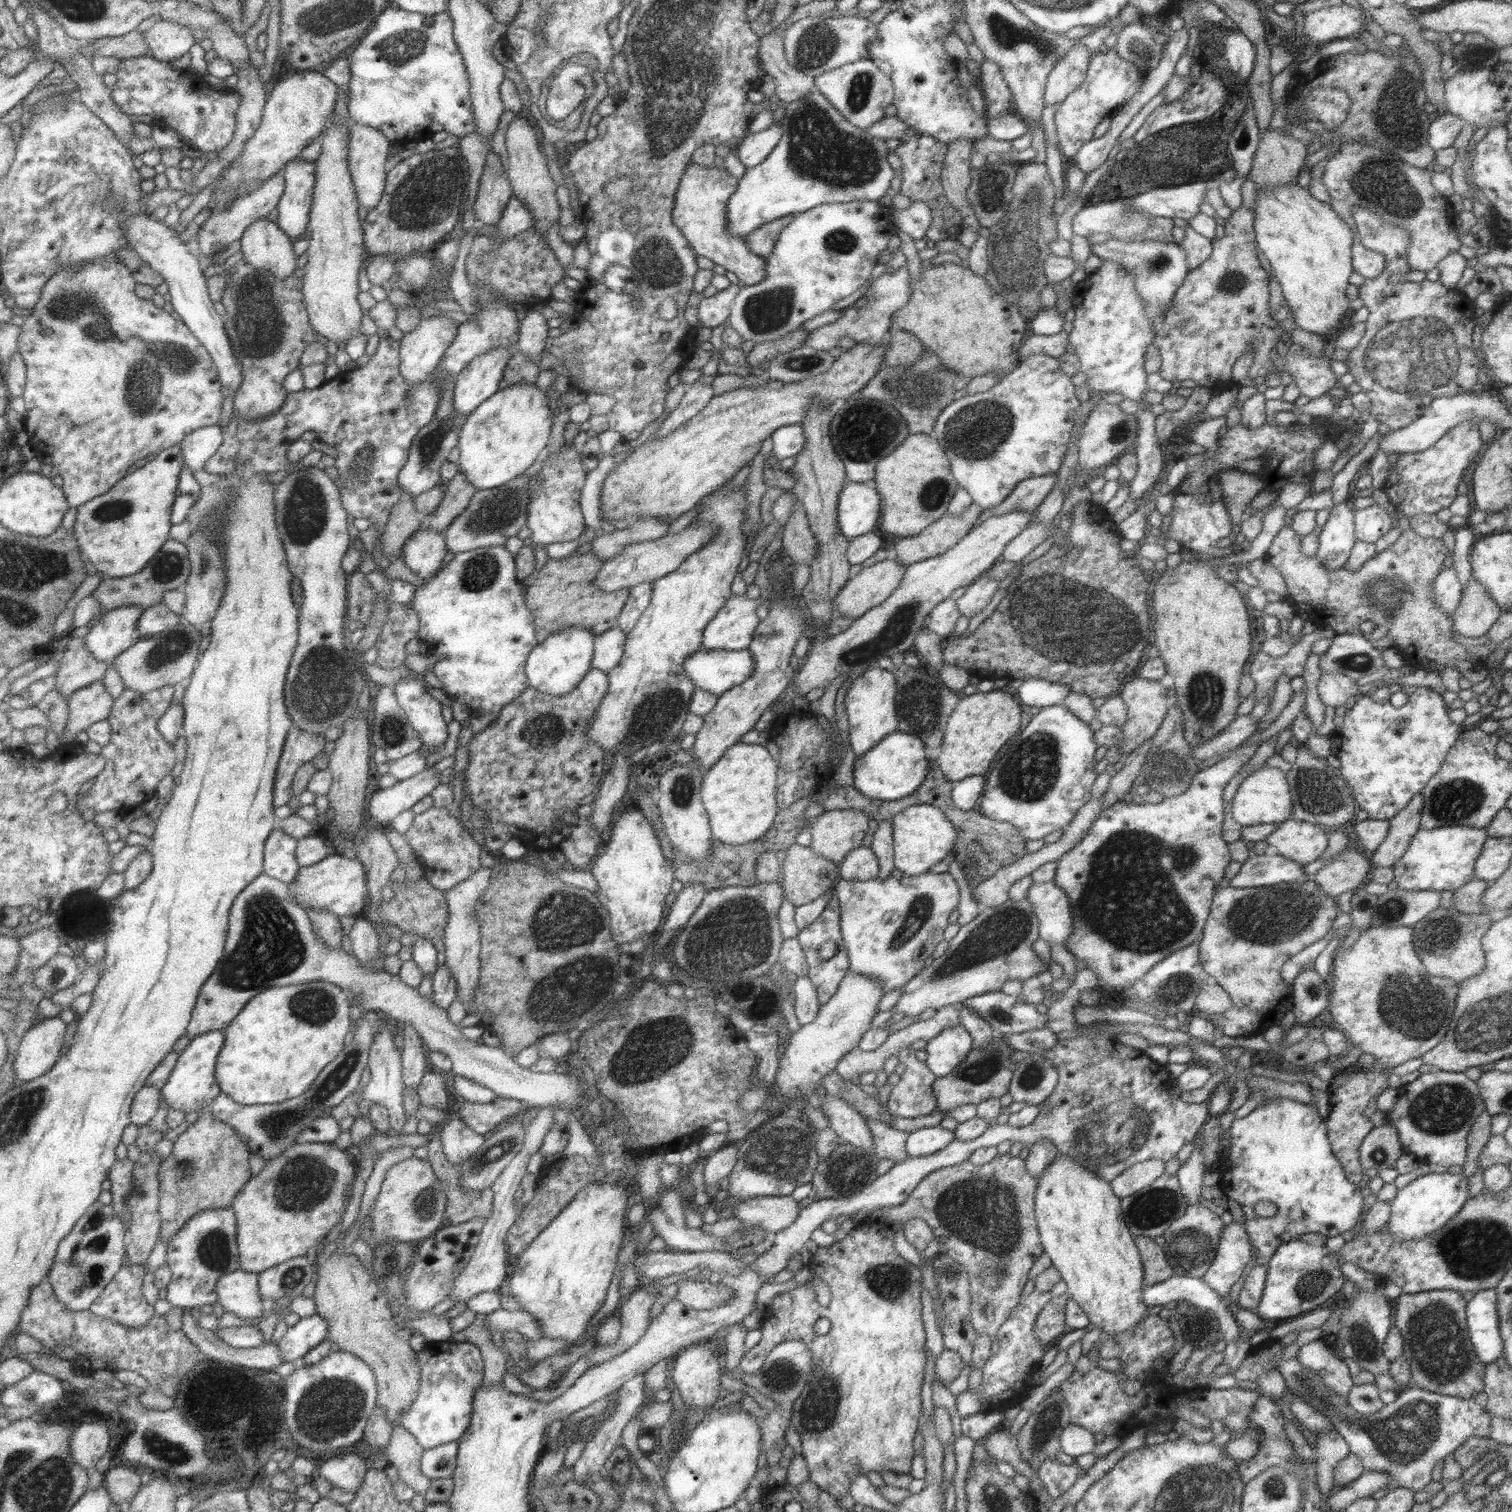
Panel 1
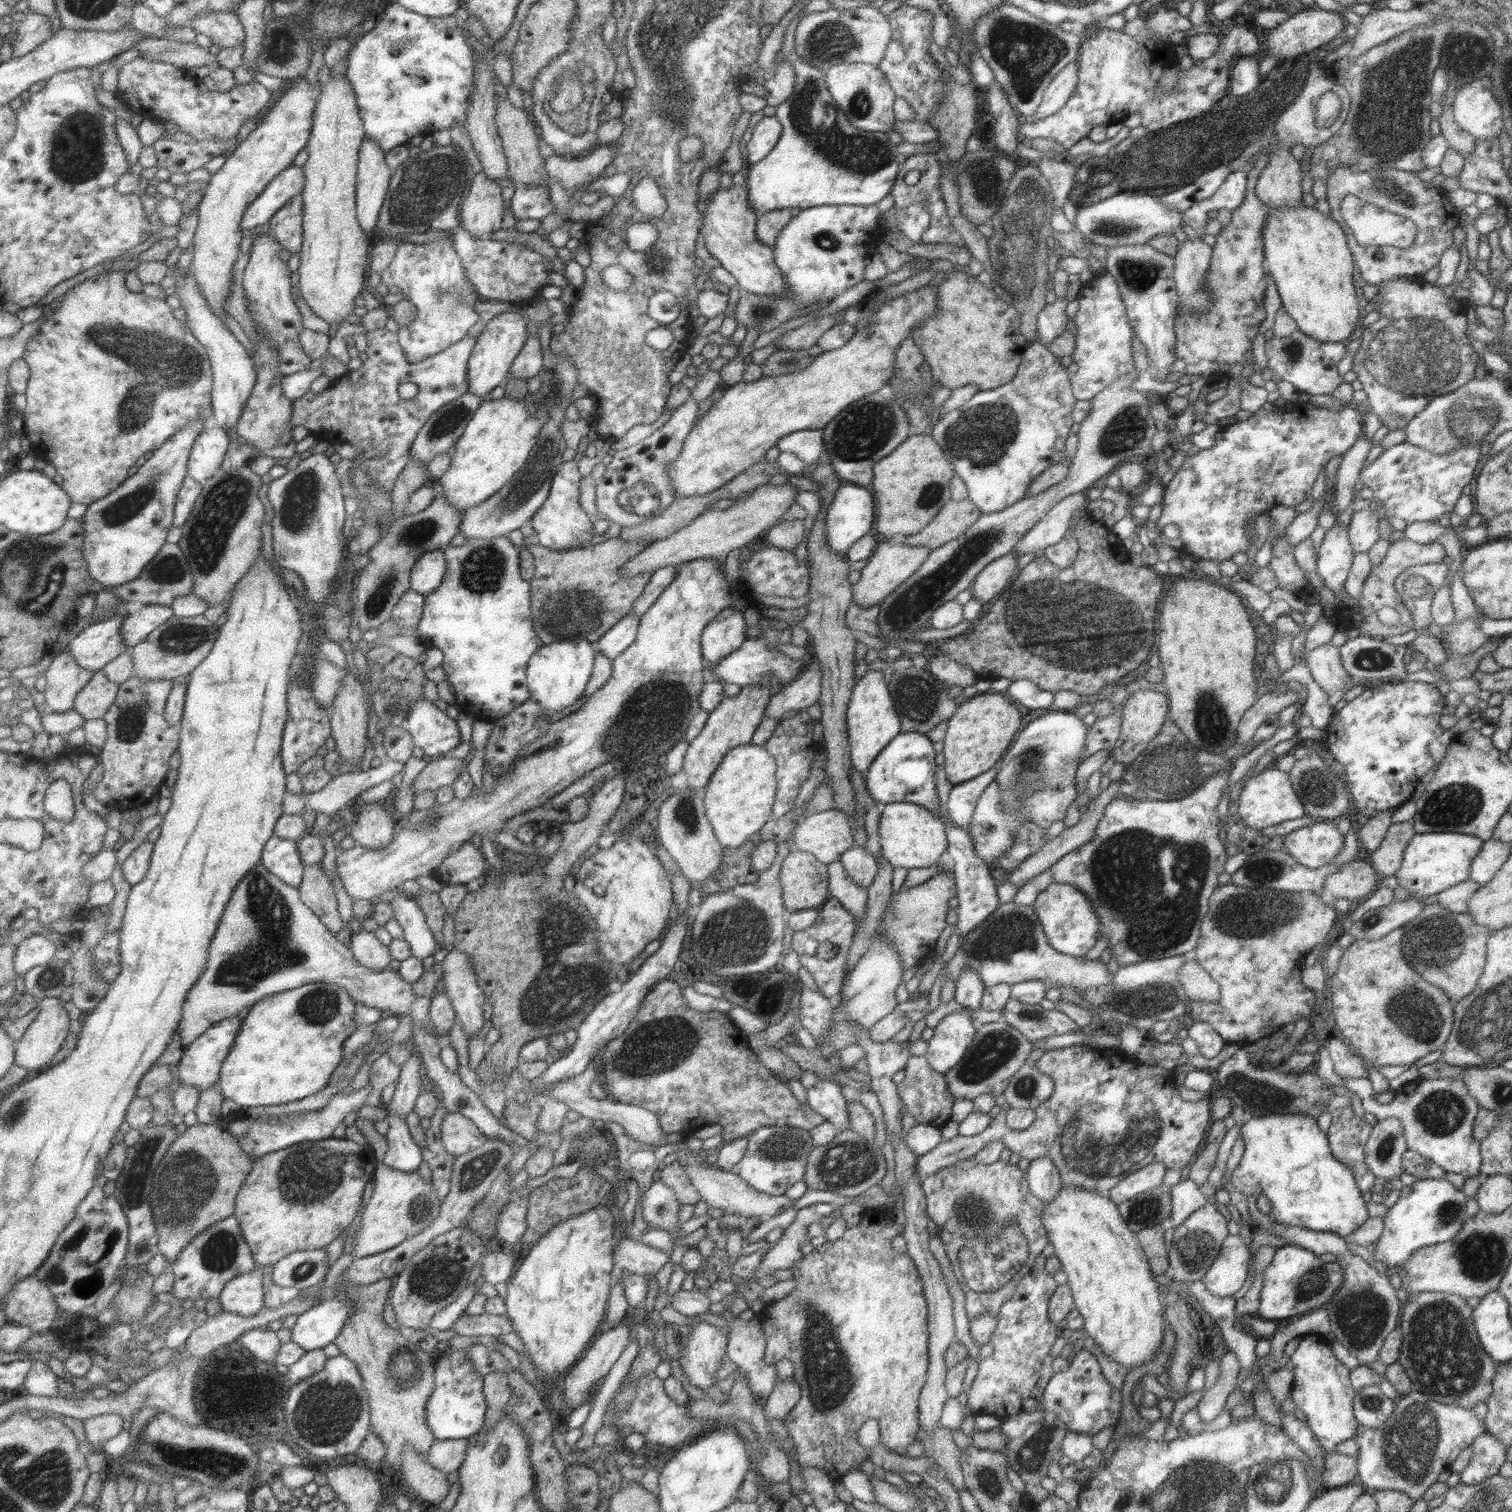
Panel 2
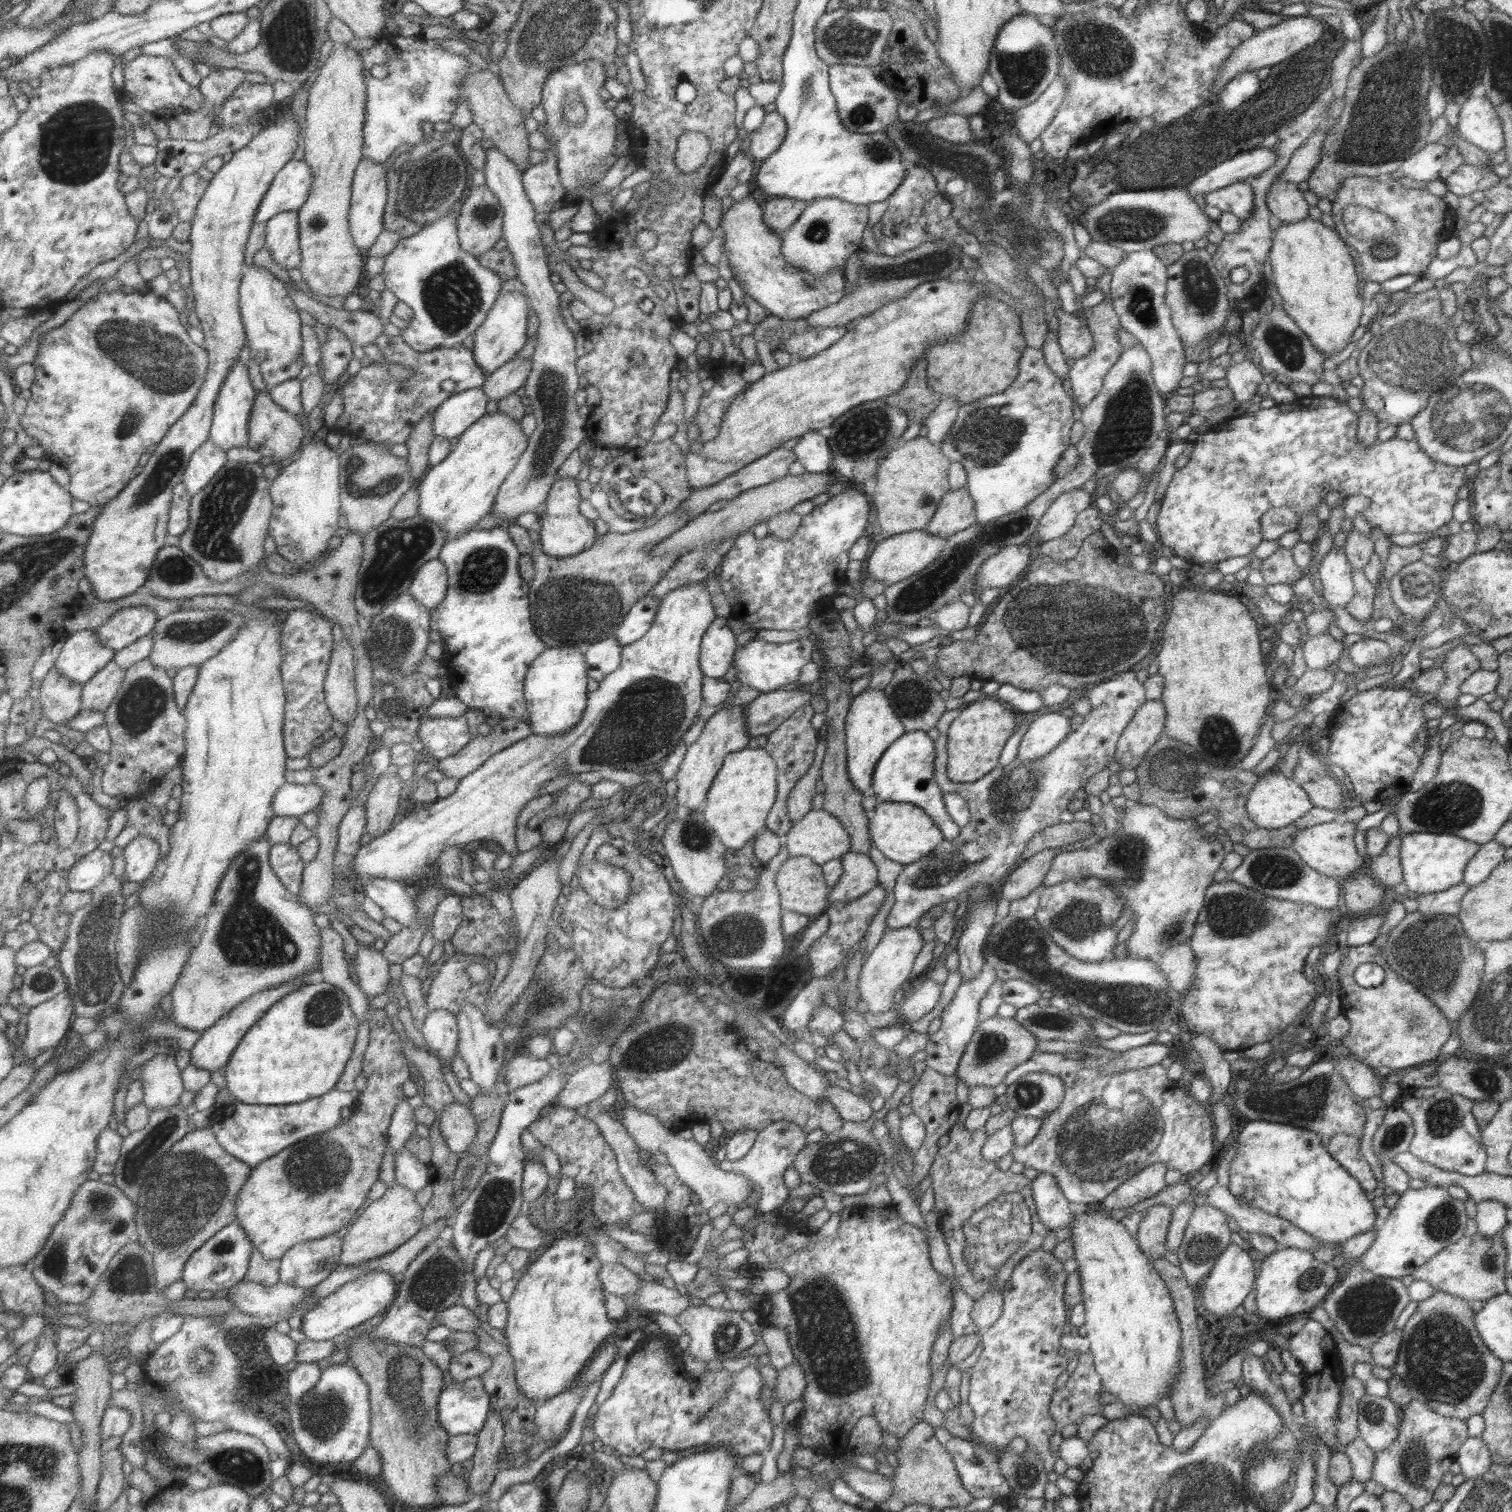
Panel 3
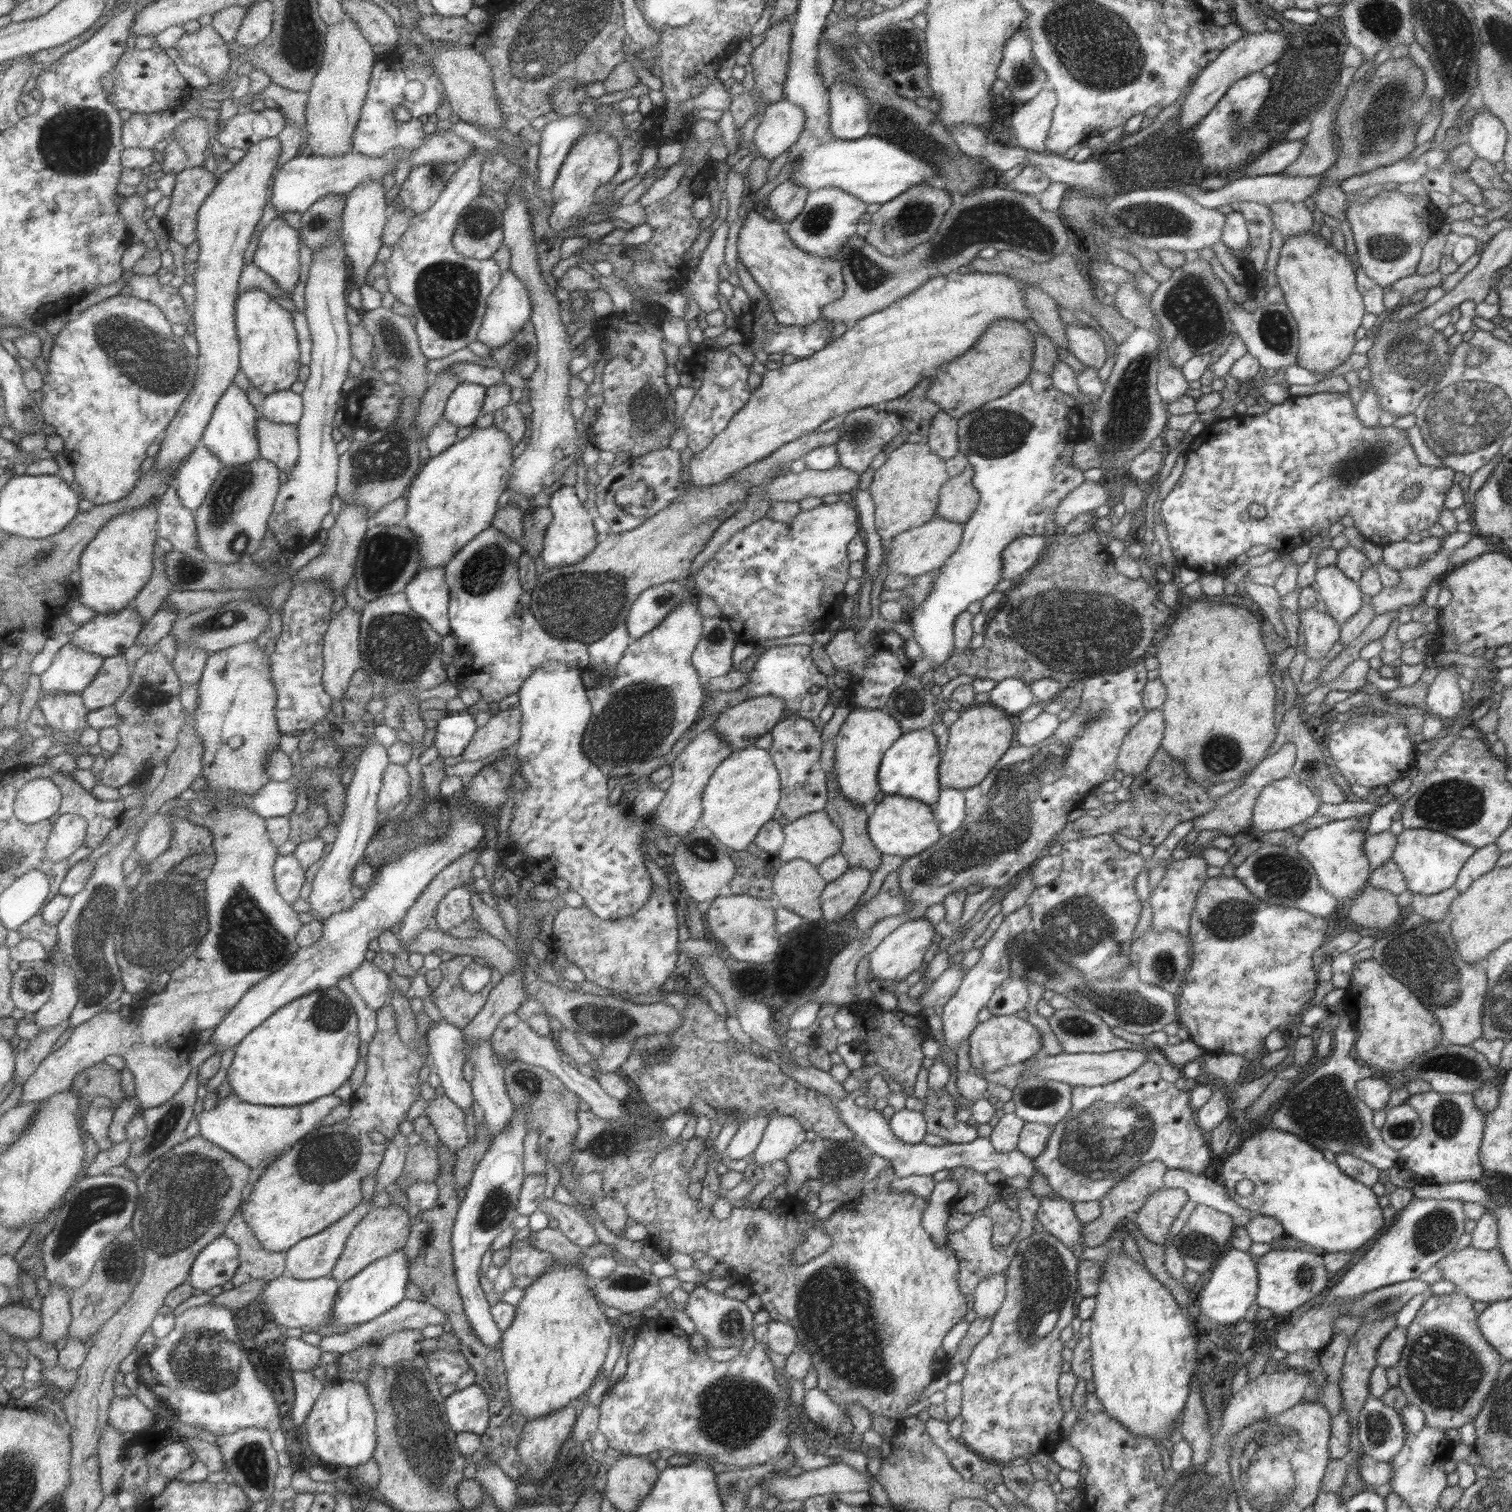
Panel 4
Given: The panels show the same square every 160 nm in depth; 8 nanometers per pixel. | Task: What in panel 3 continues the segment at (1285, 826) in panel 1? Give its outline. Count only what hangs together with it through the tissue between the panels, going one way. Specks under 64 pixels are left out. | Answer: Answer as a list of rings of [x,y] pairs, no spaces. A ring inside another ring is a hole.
[[[1344,819],[1333,820],[1300,830],[1290,846],[1309,868],[1325,876],[1337,877],[1339,882],[1351,873],[1363,870],[1363,859],[1357,854],[1353,843],[1355,824]]]

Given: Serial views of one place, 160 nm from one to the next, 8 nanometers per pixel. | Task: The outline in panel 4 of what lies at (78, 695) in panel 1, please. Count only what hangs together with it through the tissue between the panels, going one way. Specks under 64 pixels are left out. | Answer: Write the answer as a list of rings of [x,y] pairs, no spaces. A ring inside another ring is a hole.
[[[125,656],[107,658],[95,681],[82,692],[84,703],[90,711],[114,705],[131,680],[132,672]]]

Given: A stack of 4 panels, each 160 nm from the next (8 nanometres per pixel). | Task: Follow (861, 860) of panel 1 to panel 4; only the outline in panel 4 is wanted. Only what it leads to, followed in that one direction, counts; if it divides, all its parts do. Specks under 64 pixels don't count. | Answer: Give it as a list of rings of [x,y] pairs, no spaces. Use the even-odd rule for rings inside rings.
[[[852,866],[834,881],[826,883],[820,896],[823,920],[837,924],[851,911],[869,886],[872,873],[866,868]]]

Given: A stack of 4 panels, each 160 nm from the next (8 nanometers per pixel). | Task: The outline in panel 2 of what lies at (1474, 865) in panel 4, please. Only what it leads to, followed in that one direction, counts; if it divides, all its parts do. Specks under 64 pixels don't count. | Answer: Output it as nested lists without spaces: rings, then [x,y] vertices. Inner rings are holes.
[[[1493,838],[1482,841],[1479,852],[1471,861],[1468,879],[1484,885],[1493,878],[1509,855],[1508,842],[1501,842]]]

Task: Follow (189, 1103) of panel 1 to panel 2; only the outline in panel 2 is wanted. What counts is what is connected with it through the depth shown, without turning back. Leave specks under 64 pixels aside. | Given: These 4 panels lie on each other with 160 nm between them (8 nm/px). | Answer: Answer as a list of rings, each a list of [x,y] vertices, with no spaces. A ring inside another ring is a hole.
[[[243,1011],[237,1017],[226,1019],[215,1024],[207,1030],[200,1038],[193,1043],[184,1046],[183,1056],[178,1066],[178,1076],[180,1083],[183,1085],[195,1085],[201,1091],[209,1090],[219,1085],[221,1080],[221,1070],[228,1058],[229,1052],[235,1046],[237,1036],[241,1034],[241,1028],[245,1024],[245,1018],[249,1016],[249,1011]]]

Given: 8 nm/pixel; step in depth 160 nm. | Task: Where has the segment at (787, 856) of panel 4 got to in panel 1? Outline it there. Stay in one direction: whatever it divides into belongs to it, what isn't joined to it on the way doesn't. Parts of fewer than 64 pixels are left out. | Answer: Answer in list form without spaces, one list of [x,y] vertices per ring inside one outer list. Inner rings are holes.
[[[831,809],[821,813],[807,826],[811,835],[811,850],[839,866],[845,855],[861,844],[869,820],[859,809]]]

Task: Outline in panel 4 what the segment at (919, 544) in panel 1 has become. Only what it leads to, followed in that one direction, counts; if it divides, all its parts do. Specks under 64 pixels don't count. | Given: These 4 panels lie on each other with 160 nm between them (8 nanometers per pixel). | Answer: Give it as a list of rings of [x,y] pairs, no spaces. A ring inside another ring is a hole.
[[[968,464],[957,476],[943,483],[934,517],[965,525],[978,503],[978,492],[971,484],[974,475]]]

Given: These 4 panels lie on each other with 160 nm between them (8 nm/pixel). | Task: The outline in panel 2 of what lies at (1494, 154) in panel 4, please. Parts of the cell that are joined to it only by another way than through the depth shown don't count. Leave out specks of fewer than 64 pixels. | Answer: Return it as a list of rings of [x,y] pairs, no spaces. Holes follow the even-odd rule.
[[[1489,77],[1473,80],[1463,88],[1457,88],[1454,96],[1449,108],[1461,130],[1475,139],[1497,137],[1504,130],[1501,106],[1491,92]]]

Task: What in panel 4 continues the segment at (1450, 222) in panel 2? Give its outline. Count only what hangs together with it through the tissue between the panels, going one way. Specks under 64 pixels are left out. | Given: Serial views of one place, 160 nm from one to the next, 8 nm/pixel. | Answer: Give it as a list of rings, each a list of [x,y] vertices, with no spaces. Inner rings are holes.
[[[1396,190],[1379,192],[1367,198],[1366,203],[1346,199],[1345,205],[1344,215],[1354,240],[1356,261],[1365,276],[1372,278],[1380,288],[1416,271],[1423,245],[1439,228],[1444,216],[1426,197]]]

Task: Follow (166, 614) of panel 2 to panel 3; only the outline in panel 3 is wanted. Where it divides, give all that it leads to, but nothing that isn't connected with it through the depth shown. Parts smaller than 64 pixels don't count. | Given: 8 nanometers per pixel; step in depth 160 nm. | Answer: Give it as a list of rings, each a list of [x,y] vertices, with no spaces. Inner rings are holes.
[[[137,606],[120,610],[103,626],[97,628],[100,639],[116,652],[131,646],[142,636],[147,636],[156,627],[160,616],[155,610]]]

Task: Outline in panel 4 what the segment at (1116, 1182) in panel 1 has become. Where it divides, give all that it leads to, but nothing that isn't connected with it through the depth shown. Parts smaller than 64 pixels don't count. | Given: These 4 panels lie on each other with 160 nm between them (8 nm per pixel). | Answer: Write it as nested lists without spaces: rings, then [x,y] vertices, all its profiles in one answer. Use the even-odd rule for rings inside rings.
[[[1151,1161],[1147,1164],[1139,1164],[1135,1169],[1132,1169],[1128,1175],[1120,1180],[1113,1188],[1109,1190],[1105,1196],[1102,1196],[1100,1202],[1100,1215],[1091,1222],[1082,1225],[1080,1228],[1079,1238],[1084,1248],[1099,1246],[1115,1235],[1116,1226],[1122,1218],[1132,1216],[1136,1210],[1139,1210],[1145,1199],[1156,1190],[1164,1186],[1164,1172],[1166,1166],[1161,1161]]]

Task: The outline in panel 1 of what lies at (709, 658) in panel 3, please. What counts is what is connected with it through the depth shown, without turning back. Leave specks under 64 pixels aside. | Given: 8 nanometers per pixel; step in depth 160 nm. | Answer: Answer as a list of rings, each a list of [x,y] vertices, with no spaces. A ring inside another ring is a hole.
[[[732,595],[703,629],[703,648],[729,651],[747,648],[760,621],[755,608],[762,603],[759,597]]]

